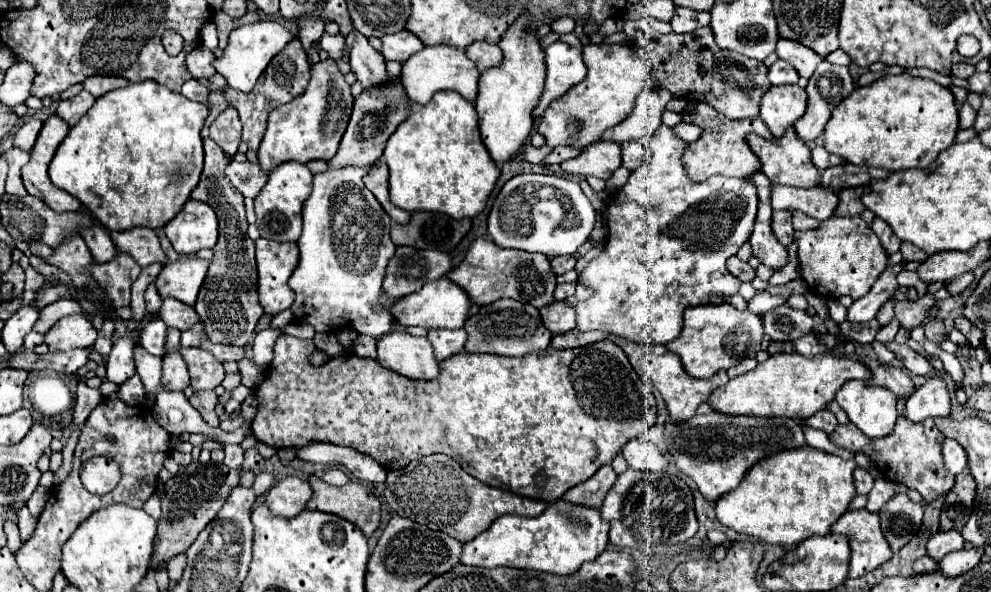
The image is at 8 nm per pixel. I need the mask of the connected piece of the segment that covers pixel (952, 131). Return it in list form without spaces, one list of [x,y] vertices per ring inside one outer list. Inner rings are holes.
[[[886,75],[874,81],[868,87],[854,89],[834,111],[824,129],[824,147],[828,153],[838,155],[854,165],[866,167],[882,167],[888,171],[902,169],[924,169],[928,167],[940,151],[948,149],[954,143],[958,131],[958,109],[950,89],[920,77],[902,75]]]

